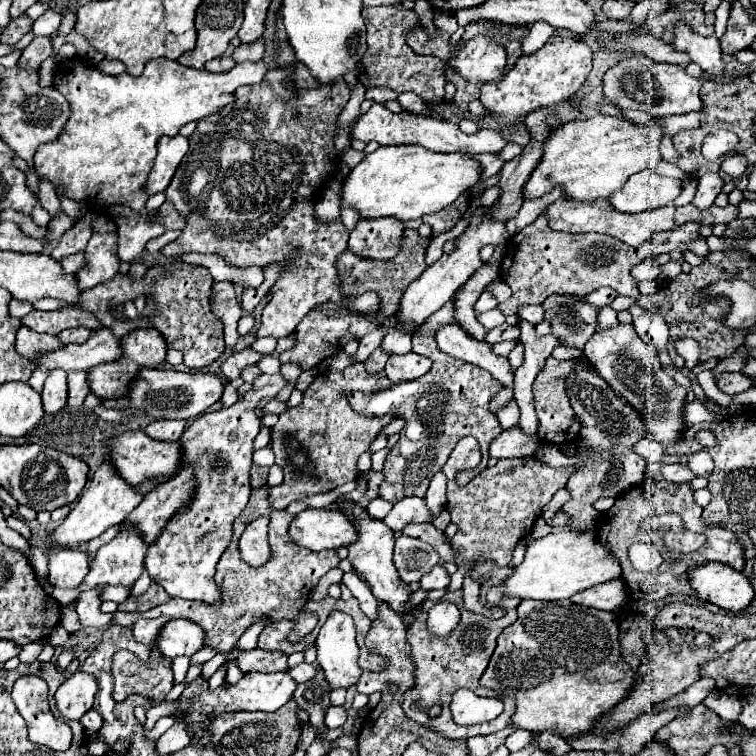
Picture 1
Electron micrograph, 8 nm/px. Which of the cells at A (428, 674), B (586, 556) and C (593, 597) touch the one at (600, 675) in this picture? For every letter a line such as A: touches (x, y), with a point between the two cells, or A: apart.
A: touches (496, 640)
B: touches (545, 600)
C: touches (591, 607)

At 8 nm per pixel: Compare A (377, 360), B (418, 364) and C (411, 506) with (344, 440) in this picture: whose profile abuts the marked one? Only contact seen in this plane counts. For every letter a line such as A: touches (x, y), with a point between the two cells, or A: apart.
A: touches (370, 373)
B: touches (387, 377)
C: apart

